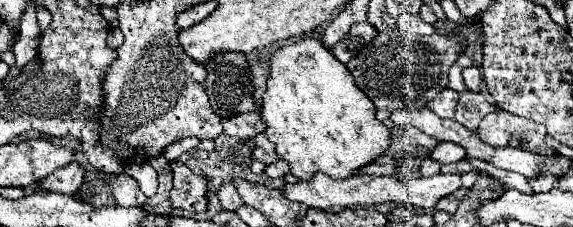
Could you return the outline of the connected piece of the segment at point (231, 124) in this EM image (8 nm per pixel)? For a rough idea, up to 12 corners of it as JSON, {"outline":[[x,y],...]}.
{"outline":[[256,111],[222,119],[226,135],[252,139],[264,131]]}

